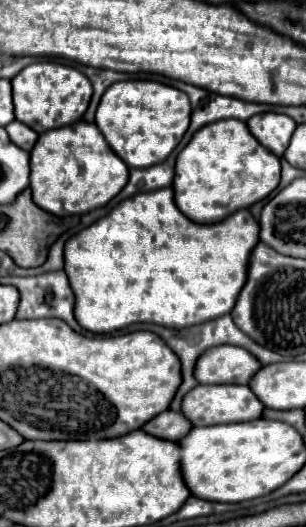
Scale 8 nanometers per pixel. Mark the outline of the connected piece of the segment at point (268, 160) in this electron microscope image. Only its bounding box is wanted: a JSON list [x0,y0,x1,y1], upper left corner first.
[175,122,281,224]

